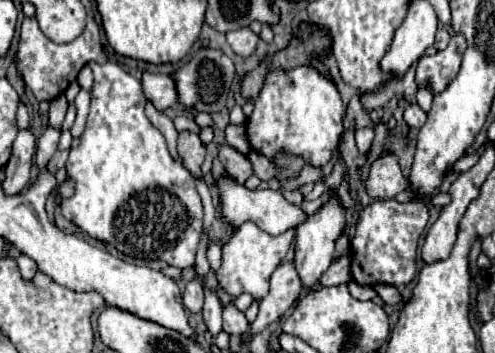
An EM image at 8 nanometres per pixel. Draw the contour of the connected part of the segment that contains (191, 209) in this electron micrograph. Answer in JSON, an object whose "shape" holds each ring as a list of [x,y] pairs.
{"shape":[[[88,64],[94,72],[94,88],[90,92],[90,114],[80,136],[78,148],[70,150],[66,172],[76,182],[76,194],[60,204],[64,218],[72,220],[88,236],[112,244],[118,252],[140,260],[164,260],[176,268],[192,268],[196,250],[204,234],[204,212],[200,194],[190,172],[172,160],[166,140],[144,116],[146,96],[140,80],[126,74],[116,64]]]}

